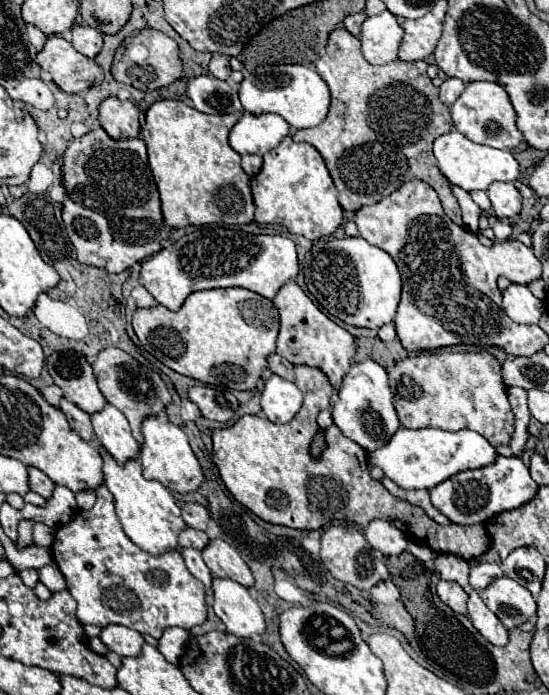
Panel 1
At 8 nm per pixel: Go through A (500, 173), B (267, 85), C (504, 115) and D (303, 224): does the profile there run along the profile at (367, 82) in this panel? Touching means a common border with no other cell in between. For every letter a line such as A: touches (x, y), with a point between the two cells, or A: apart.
A: touches (436, 157)
B: touches (329, 100)
C: touches (451, 117)
D: touches (324, 164)

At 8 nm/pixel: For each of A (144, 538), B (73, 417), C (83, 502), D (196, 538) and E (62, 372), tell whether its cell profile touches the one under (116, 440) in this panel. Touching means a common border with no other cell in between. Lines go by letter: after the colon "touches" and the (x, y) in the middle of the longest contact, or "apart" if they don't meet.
A: touches (114, 458)
B: touches (93, 428)
C: apart
D: apart
E: touches (99, 410)

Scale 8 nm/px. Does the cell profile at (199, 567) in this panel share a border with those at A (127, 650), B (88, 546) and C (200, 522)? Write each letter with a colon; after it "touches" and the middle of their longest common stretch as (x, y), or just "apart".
A: apart
B: touches (194, 576)
C: apart

